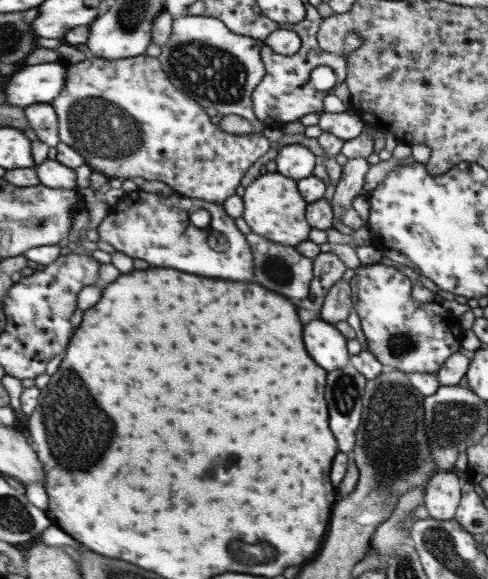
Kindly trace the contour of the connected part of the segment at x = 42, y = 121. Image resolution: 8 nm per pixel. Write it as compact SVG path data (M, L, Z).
M34 103L24 108L25 118L30 122L38 139L50 147L57 147L59 139L59 125L54 107L48 103Z

